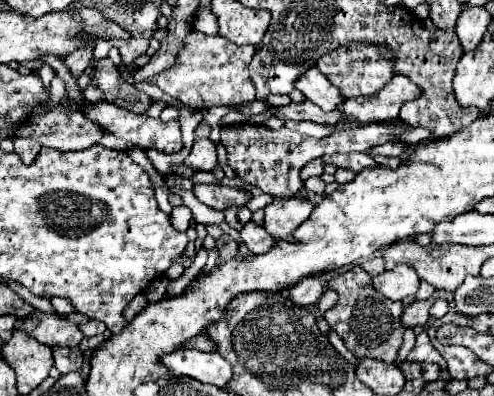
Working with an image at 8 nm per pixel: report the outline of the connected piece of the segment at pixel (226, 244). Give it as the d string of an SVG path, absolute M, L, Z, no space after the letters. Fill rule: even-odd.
M223 234L221 238L217 238L217 250L219 250L219 262L221 260L227 260L227 258L233 258L239 254L239 246L233 238L229 238L227 234Z

